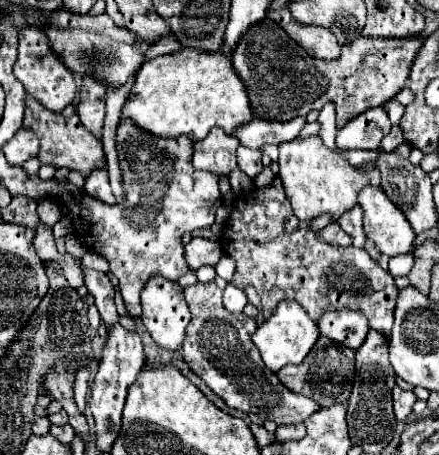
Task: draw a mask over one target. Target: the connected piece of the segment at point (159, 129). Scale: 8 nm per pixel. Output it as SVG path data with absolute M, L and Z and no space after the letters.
M182 47L172 55L154 57L142 65L130 97L122 107L120 119L132 121L154 137L174 139L186 135L192 141L198 141L204 139L212 127L230 133L234 127L250 121L252 111L246 87L242 87L230 59L226 59L222 51L206 55L206 51Z

